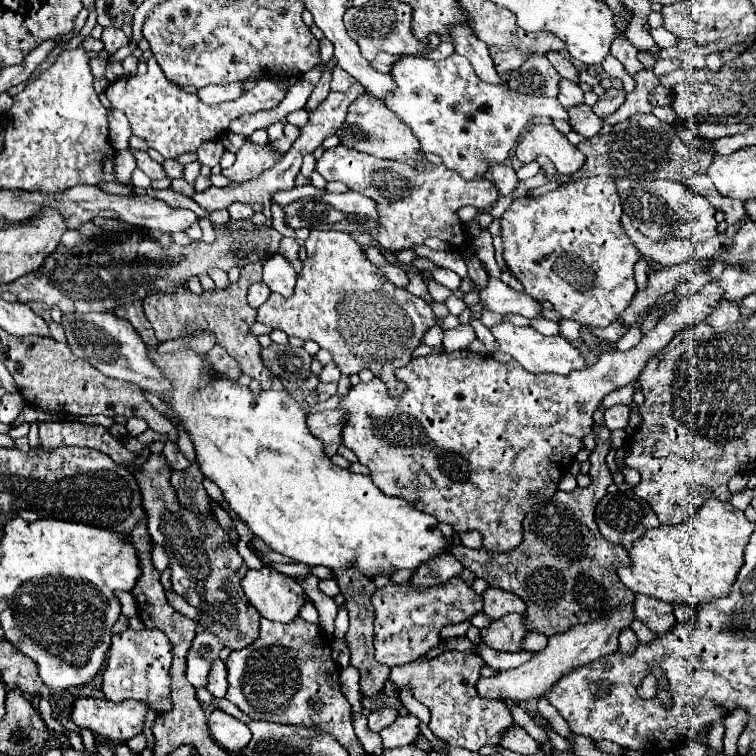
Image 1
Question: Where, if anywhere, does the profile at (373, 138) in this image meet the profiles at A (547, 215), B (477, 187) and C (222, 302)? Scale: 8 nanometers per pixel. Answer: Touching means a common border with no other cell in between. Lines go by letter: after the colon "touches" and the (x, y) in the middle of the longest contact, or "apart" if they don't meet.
A: apart
B: touches (381, 157)
C: apart

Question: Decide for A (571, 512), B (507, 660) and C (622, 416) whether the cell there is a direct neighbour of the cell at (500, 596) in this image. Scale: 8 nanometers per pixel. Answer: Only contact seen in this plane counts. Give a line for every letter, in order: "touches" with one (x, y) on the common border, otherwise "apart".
A: touches (512, 593)
B: apart
C: apart

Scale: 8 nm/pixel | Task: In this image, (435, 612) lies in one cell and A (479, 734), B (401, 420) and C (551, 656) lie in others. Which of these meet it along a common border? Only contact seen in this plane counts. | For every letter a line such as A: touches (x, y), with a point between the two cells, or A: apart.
A: touches (406, 663)
B: apart
C: apart

